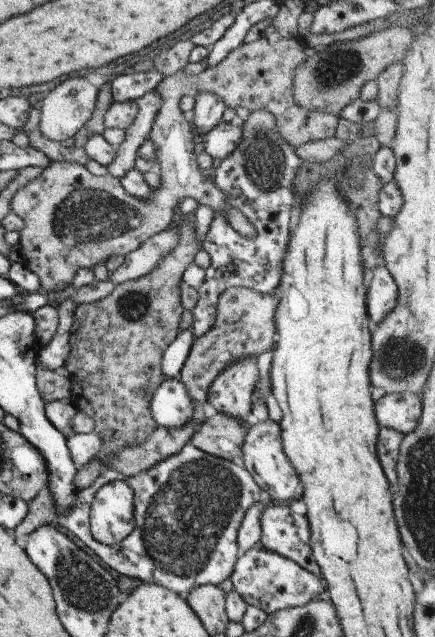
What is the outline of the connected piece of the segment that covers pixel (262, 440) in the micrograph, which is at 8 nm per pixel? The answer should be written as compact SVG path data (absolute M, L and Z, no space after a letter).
M272 419L251 421L247 424L246 430L239 462L250 472L264 496L268 496L273 501L280 501L280 506L288 506L300 493L301 480L284 452L278 421Z

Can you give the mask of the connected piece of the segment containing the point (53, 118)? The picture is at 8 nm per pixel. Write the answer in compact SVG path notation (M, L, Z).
M70 78L58 84L38 106L41 116L41 134L53 141L70 139L88 122L92 116L100 88L94 86L89 80Z

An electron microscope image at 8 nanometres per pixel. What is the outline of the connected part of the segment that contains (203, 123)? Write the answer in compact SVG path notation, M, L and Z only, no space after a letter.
M198 93L194 105L194 126L203 138L222 122L223 112L227 109L221 97L214 93Z

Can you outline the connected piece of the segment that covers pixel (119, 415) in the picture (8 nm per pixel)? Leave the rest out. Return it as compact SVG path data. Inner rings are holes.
M178 217L176 226L179 228L179 243L152 273L136 280L119 283L108 296L94 303L82 303L75 310L76 315L69 338L69 355L62 369L71 380L71 399L77 410L88 413L94 421L94 410L102 412L102 420L100 424L95 424L94 432L100 436L103 444L106 444L104 452L118 453L118 450L121 450L122 453L122 450L146 443L147 438L159 426L151 413L151 400L156 389L168 380L161 362L165 350L178 334L180 317L184 312L181 301L183 274L189 264L194 262L195 254L202 249L202 241L197 240L193 223ZM108 420L118 420L120 426L104 424Z

